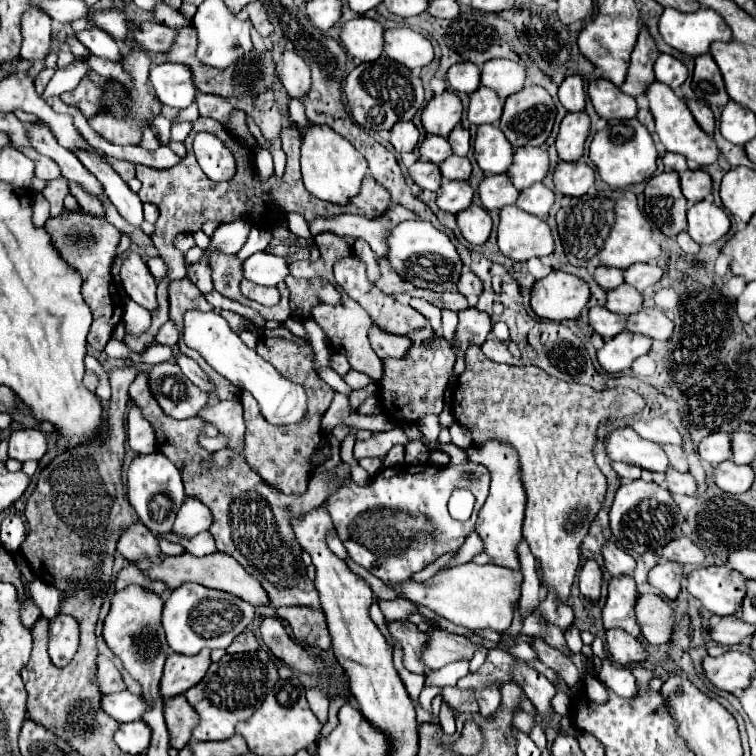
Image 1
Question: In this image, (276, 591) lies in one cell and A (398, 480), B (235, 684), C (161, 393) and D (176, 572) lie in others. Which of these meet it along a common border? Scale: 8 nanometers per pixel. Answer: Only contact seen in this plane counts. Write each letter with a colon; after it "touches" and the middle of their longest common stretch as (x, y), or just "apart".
A: touches (337, 489)
B: apart
C: touches (160, 405)
D: touches (248, 573)

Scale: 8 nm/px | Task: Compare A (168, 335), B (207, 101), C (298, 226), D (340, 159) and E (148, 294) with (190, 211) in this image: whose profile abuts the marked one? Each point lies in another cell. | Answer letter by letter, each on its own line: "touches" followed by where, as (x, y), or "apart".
A: touches (158, 329)
B: touches (211, 117)
C: touches (297, 213)
D: touches (315, 195)
E: touches (155, 297)

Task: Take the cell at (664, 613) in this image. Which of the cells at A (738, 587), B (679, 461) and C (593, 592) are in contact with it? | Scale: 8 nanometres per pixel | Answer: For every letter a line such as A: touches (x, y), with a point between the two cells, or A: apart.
A: apart
B: apart
C: apart

